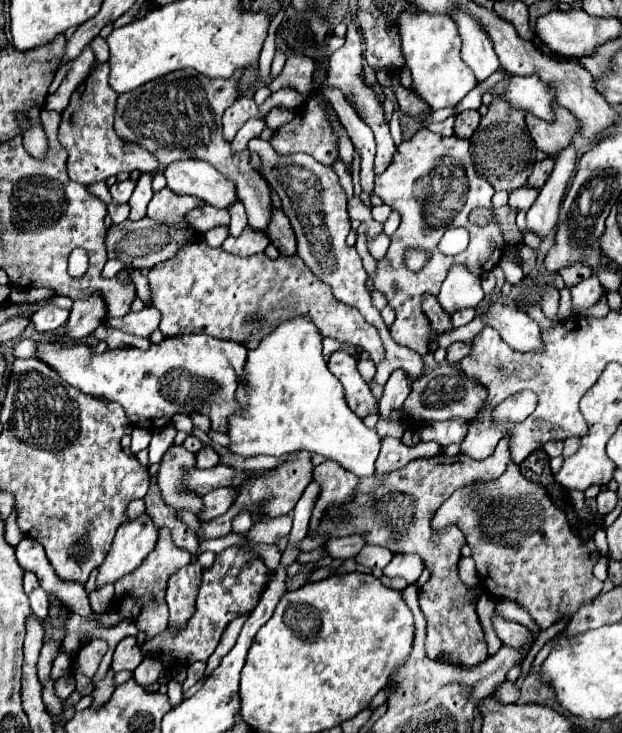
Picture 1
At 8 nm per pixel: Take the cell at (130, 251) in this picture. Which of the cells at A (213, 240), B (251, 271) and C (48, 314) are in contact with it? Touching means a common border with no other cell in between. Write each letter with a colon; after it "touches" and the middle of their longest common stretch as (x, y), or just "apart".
A: apart
B: touches (167, 258)
C: apart

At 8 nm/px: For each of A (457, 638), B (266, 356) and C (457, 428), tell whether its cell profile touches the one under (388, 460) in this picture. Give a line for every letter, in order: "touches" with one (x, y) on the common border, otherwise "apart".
A: touches (396, 469)
B: touches (377, 457)
C: touches (434, 442)

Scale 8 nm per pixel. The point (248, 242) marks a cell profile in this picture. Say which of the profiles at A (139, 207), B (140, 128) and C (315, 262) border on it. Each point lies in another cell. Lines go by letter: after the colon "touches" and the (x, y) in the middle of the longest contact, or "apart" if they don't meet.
A: apart
B: touches (255, 228)
C: apart

